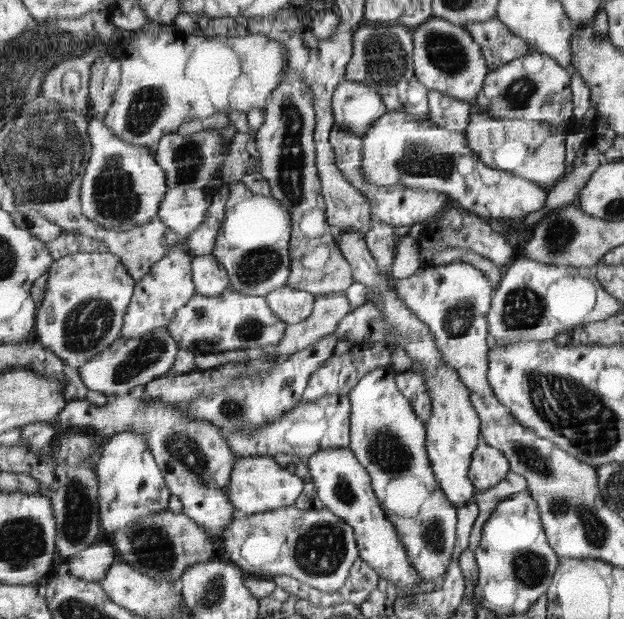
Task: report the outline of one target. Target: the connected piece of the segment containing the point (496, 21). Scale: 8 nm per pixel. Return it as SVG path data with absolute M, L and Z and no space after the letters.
M498 16L486 22L470 22L465 27L482 46L490 72L530 52L528 42L516 36Z

